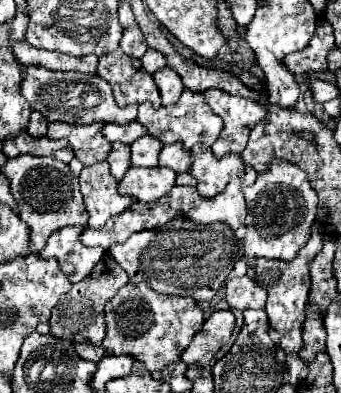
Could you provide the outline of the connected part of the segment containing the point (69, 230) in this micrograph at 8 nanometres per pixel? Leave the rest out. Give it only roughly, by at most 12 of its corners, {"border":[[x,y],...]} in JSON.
{"border":[[83,227],[55,231],[39,253],[55,257],[71,283],[105,253],[79,241]]}

